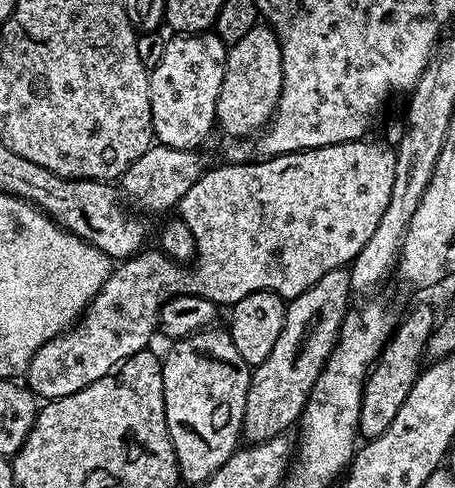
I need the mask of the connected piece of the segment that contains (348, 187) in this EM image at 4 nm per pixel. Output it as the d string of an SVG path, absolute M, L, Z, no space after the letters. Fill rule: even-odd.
M367 142L334 143L258 161L224 162L223 167L204 170L177 208L178 218L193 229L199 271L190 271L190 266L175 262L158 249L143 251L120 267L118 264L77 322L33 353L25 372L31 394L43 401L69 397L114 371L118 363L133 357L133 353L148 350L151 338L157 335L163 304L173 297L199 295L216 305L233 305L251 291L273 291L290 301L309 289L309 285L321 281L325 273L350 265L357 253L365 249L365 241L373 237L373 229L377 229L377 221L381 221L381 213L389 205L389 193L393 193L394 146ZM211 275L219 275L216 284L210 283Z

